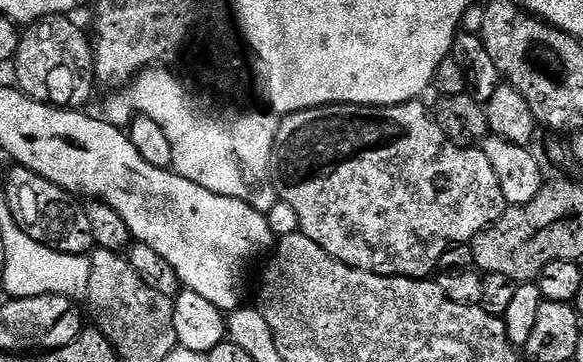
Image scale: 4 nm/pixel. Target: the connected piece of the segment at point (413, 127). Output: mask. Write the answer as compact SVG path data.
M420 101L396 103L390 107L358 103L329 103L326 107L312 107L306 111L286 114L281 119L277 134L275 163L279 168L280 182L293 183L286 191L284 188L283 199L284 202L291 204L295 213L299 213L301 231L307 237L311 237L312 241L317 242L327 253L331 253L331 257L364 271L374 271L376 275L405 275L409 279L432 276L434 274L432 271L438 270L440 258L454 244L472 241L480 231L491 226L505 212L507 206L499 177L491 161L485 156L484 150L473 145L462 145L450 139L445 134L444 127L435 118L434 112Z

